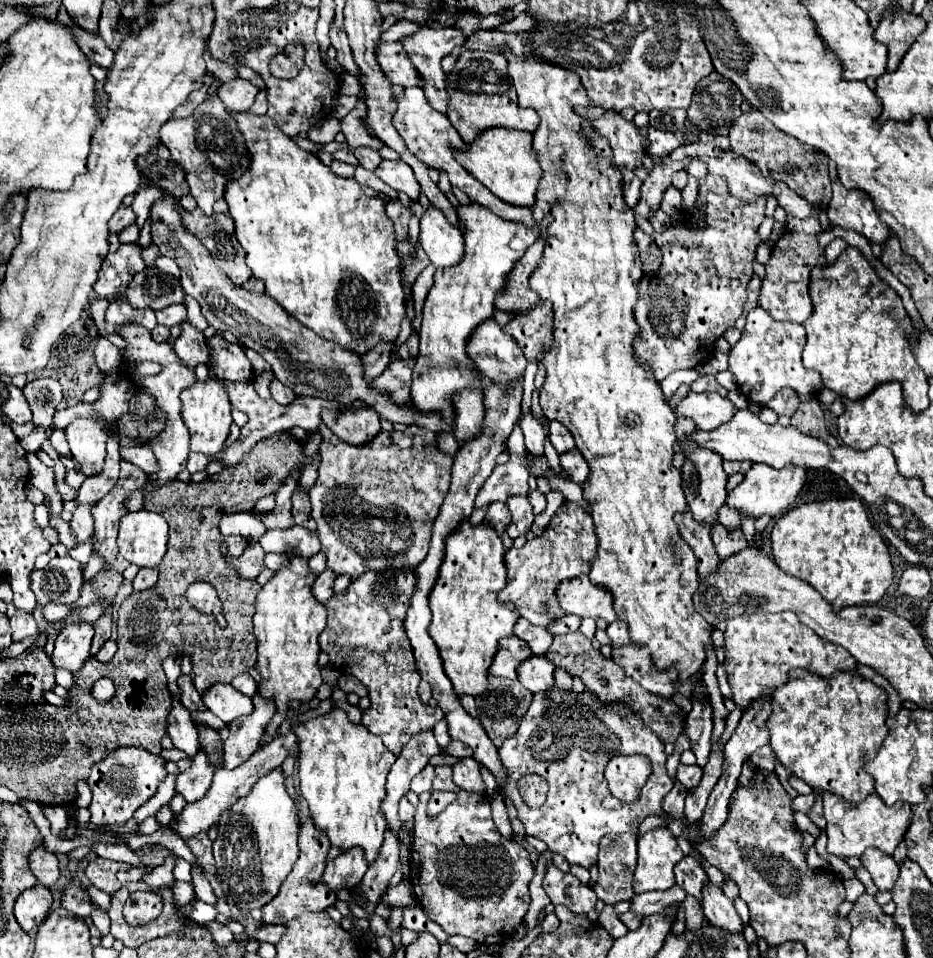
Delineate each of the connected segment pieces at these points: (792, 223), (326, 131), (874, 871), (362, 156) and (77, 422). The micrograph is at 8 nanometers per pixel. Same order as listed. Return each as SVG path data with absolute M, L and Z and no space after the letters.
M812 212L808 218L796 218L794 214L788 214L786 218L786 232L782 238L774 244L770 260L766 262L766 276L762 280L760 288L760 300L758 304L774 318L774 320L790 320L802 324L812 314L812 300L808 294L808 280L810 270L814 266L824 266L824 248L818 244L818 234L824 232L816 212Z
M326 118L320 124L312 126L308 130L308 140L318 142L318 144L328 144L334 140L334 136L340 132L340 120L336 118Z
M866 848L866 852L860 856L860 860L862 860L864 868L870 872L870 876L880 892L892 890L892 884L896 882L898 874L900 874L900 868L892 856L880 852L878 848Z
M354 148L352 152L358 158L360 166L364 166L366 170L374 170L380 164L380 160L382 160L380 154L376 150L372 150L372 148Z
M74 418L64 434L70 444L72 456L78 460L86 476L94 476L104 468L108 422L100 418Z

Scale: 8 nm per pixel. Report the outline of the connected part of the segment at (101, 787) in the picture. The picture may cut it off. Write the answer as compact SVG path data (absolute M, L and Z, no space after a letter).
M118 748L114 752L110 752L104 760L96 762L92 766L88 784L92 790L92 802L88 806L90 810L90 824L94 824L96 828L104 828L104 826L122 826L126 824L136 808L140 808L146 800L150 800L156 790L158 784L166 778L166 766L164 766L164 758L156 756L152 752L146 752L144 748Z

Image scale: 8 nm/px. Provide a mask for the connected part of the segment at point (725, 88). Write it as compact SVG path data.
M712 72L696 86L692 104L688 108L688 120L696 130L710 134L728 134L732 120L742 114L742 94L728 78Z

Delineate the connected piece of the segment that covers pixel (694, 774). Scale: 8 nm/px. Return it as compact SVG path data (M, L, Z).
M680 764L678 766L678 772L676 772L676 778L678 778L678 782L684 786L684 788L688 788L688 790L692 790L692 788L696 788L698 784L700 784L700 778L702 778L702 768L700 766L686 766L686 764Z

